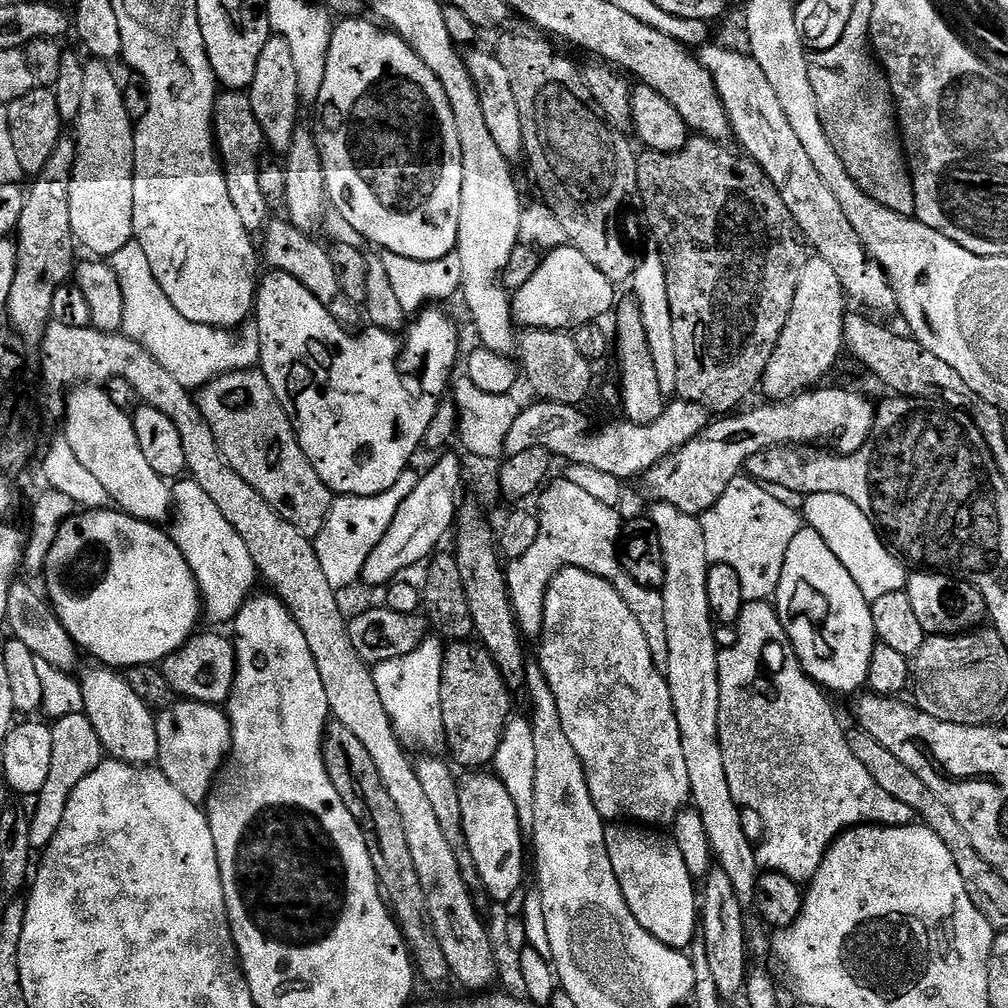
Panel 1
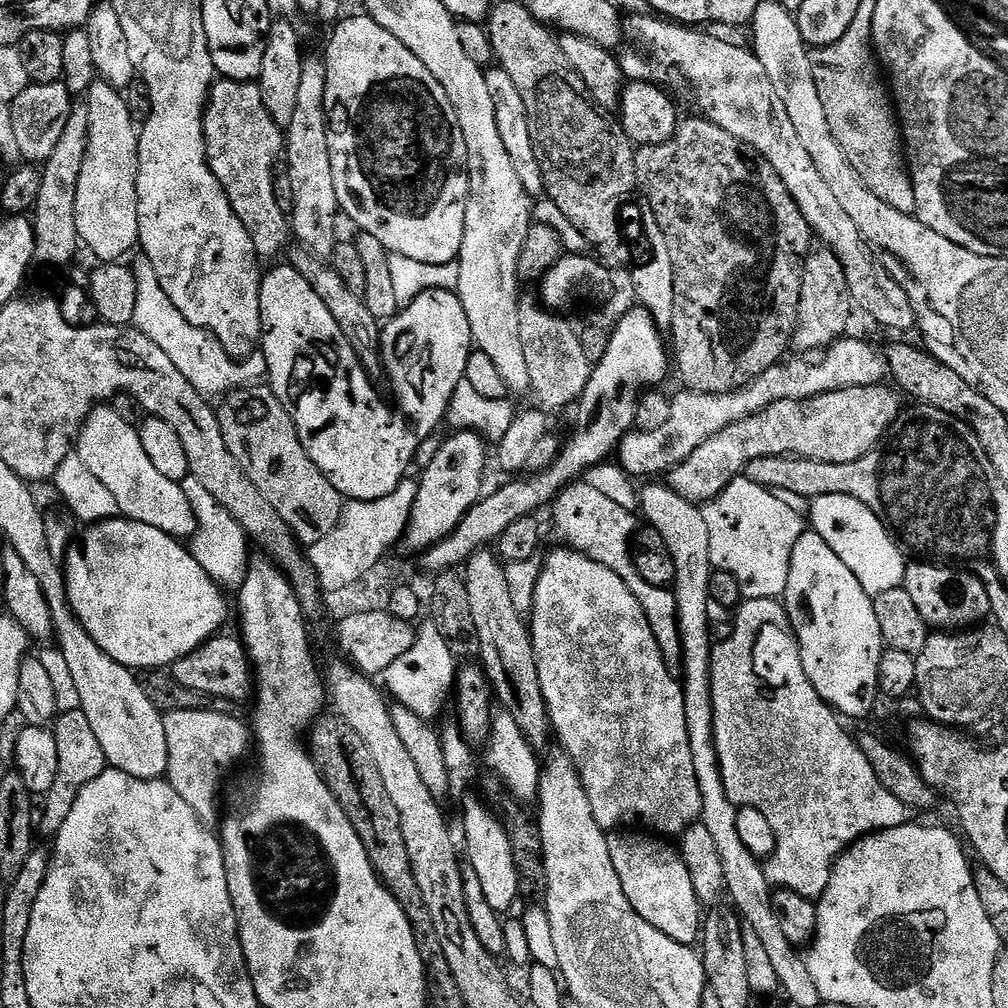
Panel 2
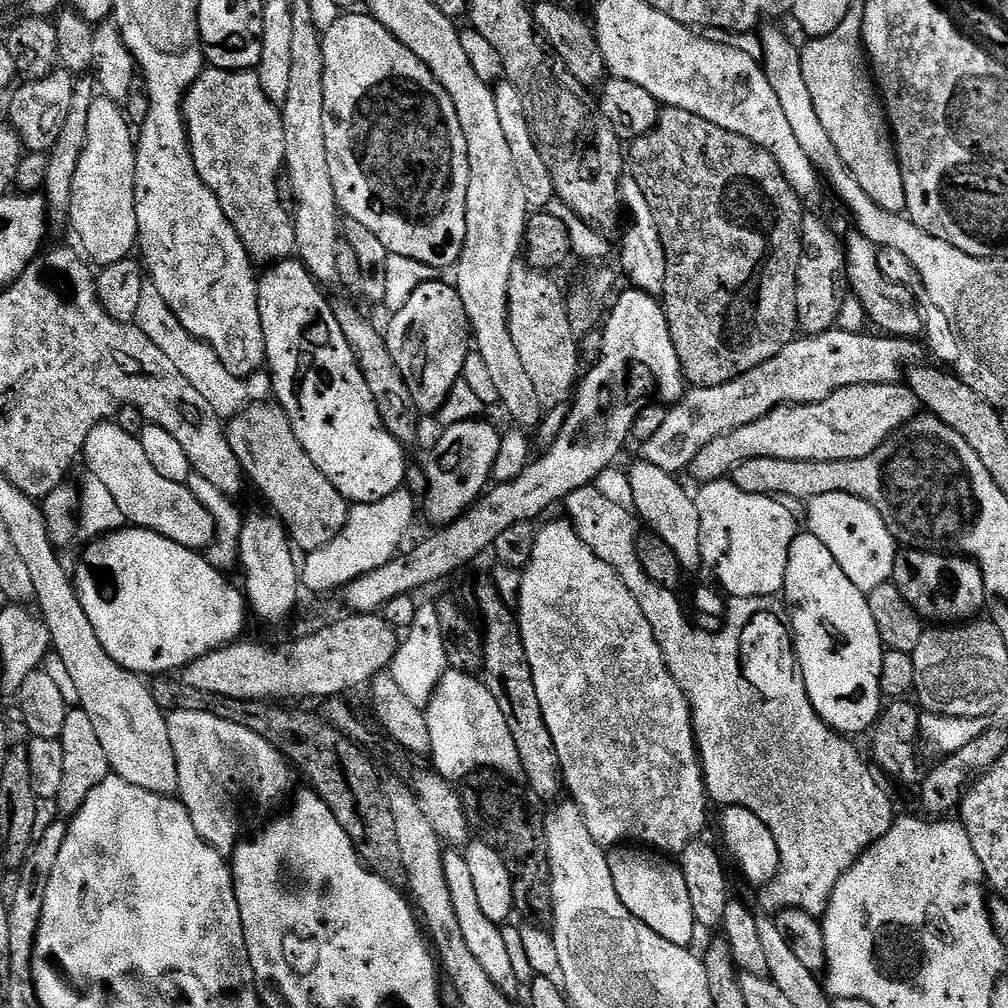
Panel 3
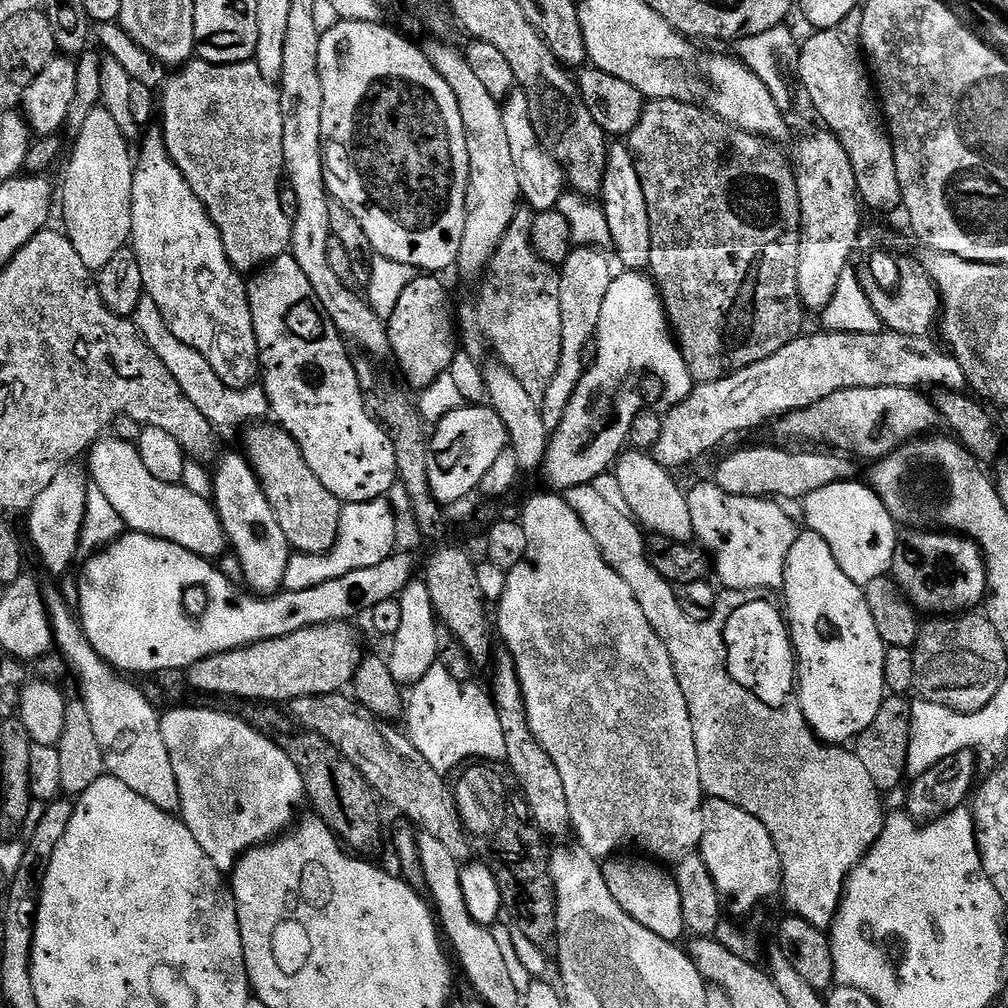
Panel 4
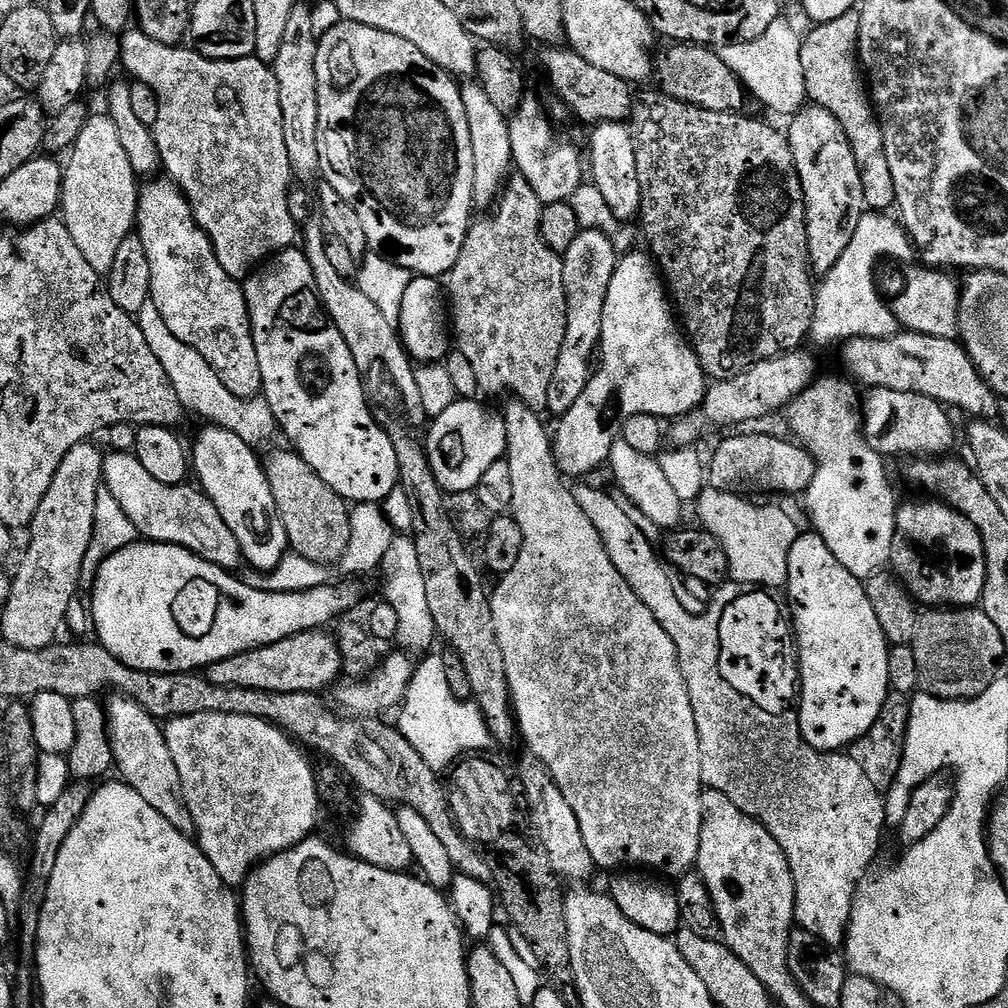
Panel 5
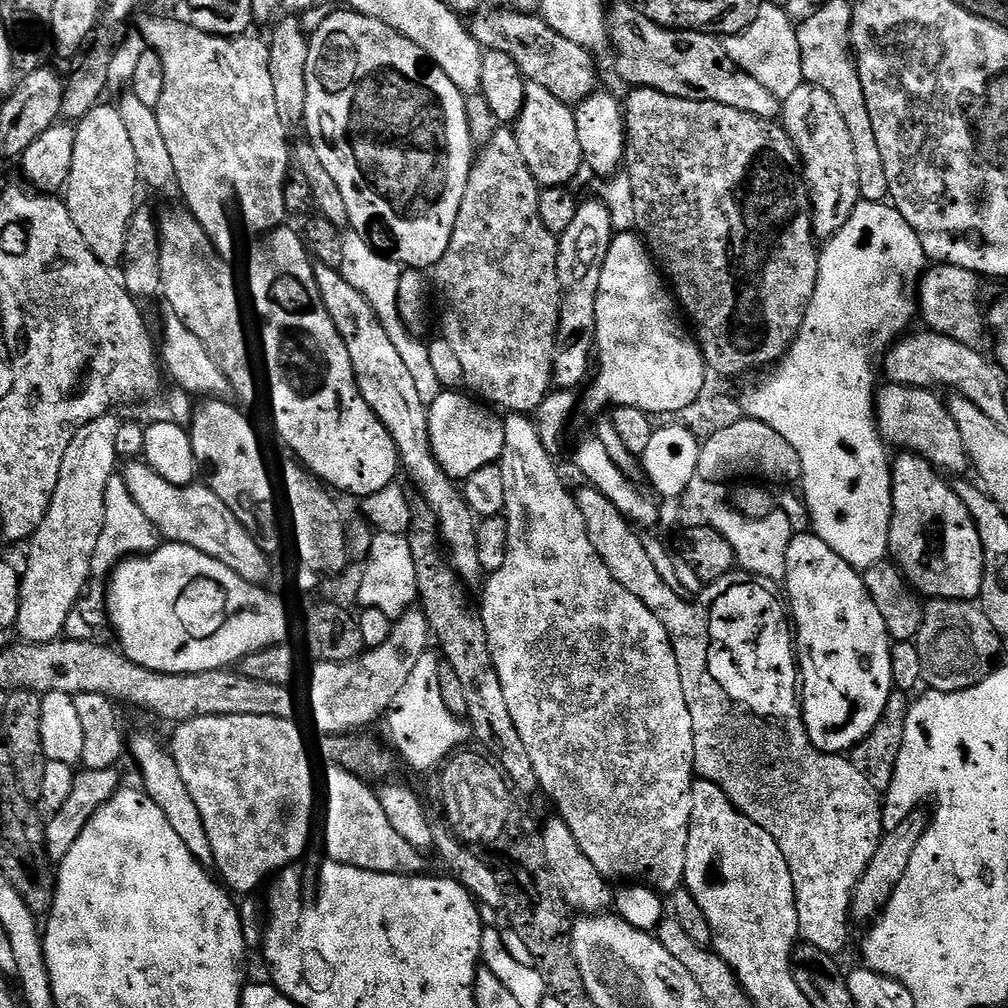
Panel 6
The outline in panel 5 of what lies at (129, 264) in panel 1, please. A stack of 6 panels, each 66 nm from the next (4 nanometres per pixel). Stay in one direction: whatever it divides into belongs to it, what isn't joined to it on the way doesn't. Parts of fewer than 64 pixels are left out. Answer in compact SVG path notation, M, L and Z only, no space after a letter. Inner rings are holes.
M161 323L158 330L160 333L156 336L154 329L150 326L145 327L144 336L151 342L158 362L162 362L185 409L192 410L196 404L204 422L238 434L238 438L242 438L242 442L246 442L257 450L263 450L275 436L278 436L276 415L273 414L272 407L268 405L267 400L263 398L244 400L240 396L230 394L230 390L224 385L224 379L214 371L210 362L206 362L206 358L202 358L202 354L198 354L198 350L187 348L181 340L174 338L174 334L170 334L170 326Z

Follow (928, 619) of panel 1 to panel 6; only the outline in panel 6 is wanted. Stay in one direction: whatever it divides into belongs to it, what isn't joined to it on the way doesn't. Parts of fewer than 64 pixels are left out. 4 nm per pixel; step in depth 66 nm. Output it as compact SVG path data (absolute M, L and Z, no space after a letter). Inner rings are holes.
M915 454L897 456L891 461L891 559L921 597L975 601L984 585L986 569L984 547L970 510L931 462Z

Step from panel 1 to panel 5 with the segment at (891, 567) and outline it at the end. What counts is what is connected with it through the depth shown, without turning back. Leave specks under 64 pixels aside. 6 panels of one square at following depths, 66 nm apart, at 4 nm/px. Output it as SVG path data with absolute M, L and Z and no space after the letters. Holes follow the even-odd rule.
M817 379L787 405L786 413L791 435L817 462L816 474L806 493L811 527L850 574L867 578L889 567L898 499L884 469L885 457L876 453L862 431L861 393L856 393L857 385L851 379L843 379Z

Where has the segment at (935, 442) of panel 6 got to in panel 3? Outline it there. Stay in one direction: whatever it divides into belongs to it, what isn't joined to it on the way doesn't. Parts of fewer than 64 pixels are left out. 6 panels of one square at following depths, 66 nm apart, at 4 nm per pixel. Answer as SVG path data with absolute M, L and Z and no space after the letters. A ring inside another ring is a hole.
M907 383L859 384L846 386L830 393L822 402L813 404L779 404L764 416L744 426L738 426L721 436L715 436L690 465L690 473L696 482L723 480L742 462L750 458L782 458L783 460L861 460L878 450L906 422L910 422L921 411L922 405Z

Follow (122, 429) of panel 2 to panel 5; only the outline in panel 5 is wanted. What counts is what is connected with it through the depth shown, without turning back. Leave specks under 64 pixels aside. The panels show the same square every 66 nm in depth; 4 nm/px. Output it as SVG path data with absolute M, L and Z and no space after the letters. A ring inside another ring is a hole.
M114 451L105 455L103 483L110 494L118 498L118 506L126 510L126 518L134 522L137 533L145 541L177 544L220 568L236 570L236 567L241 567L238 538L234 538L230 526L222 522L222 514L218 514L214 502L210 502L210 498L199 487L188 488L158 482L158 478L153 478L132 452Z

